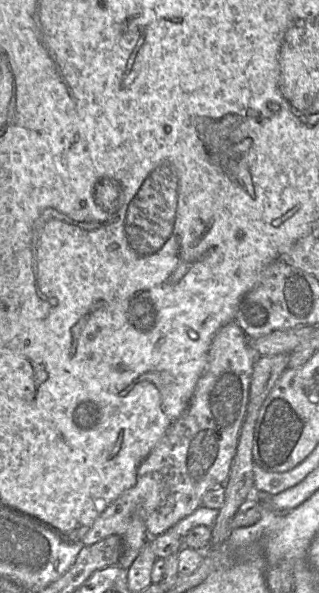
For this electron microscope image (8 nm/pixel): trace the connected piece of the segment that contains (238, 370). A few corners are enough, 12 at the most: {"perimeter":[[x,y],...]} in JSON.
{"perimeter":[[217,331],[188,407],[96,518],[84,546],[139,508],[159,536],[224,486],[257,357]]}

